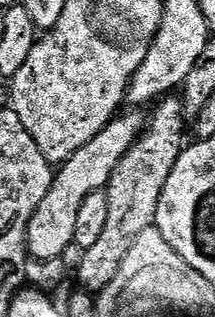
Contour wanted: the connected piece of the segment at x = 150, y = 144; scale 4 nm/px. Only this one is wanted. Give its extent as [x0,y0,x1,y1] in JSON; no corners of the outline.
[76,95,187,295]

